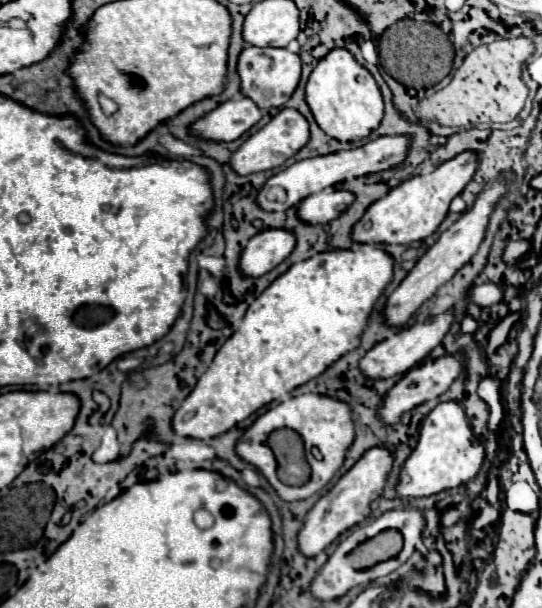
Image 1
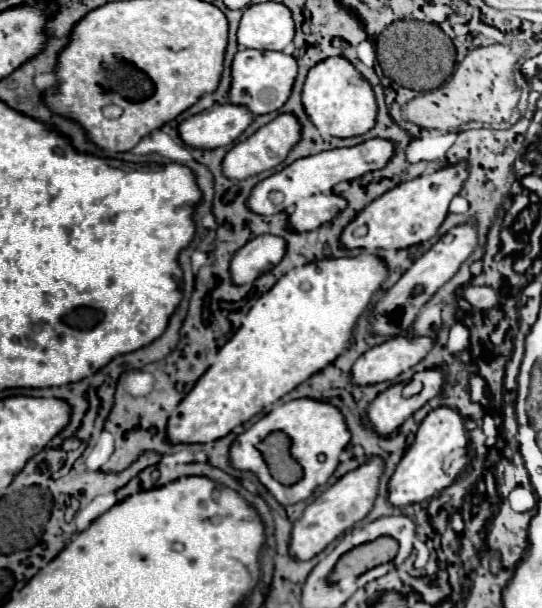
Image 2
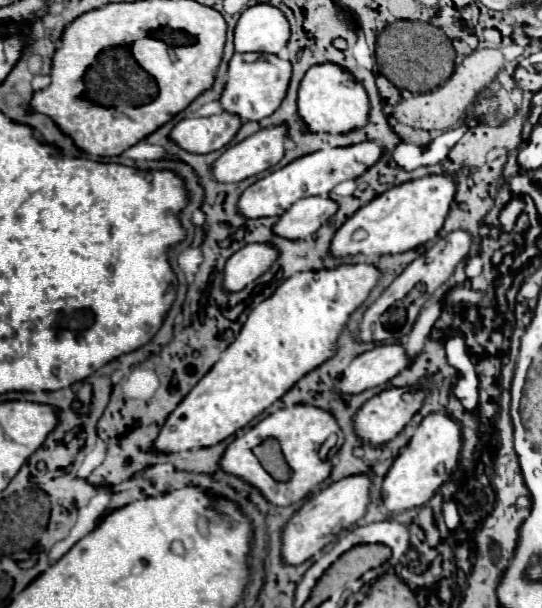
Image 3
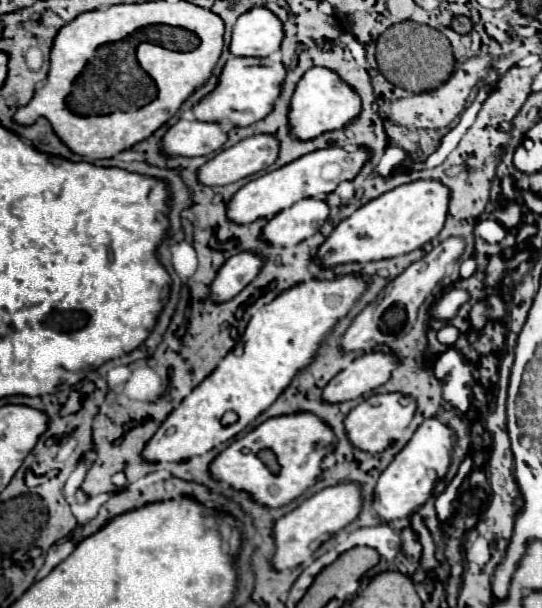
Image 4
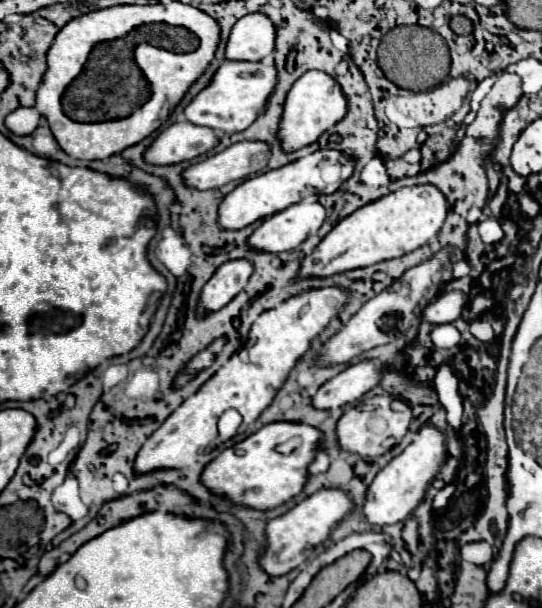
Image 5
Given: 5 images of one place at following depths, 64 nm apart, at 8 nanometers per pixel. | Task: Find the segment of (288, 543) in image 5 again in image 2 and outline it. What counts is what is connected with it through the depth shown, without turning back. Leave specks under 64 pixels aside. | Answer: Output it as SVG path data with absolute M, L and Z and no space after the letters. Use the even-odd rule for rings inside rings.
M372 456L370 460L360 464L356 470L344 474L334 486L322 492L312 504L308 504L300 522L294 524L292 540L290 540L290 554L298 560L310 560L316 554L320 554L332 540L344 534L348 528L362 522L376 502L382 472L384 472L384 460L380 456Z

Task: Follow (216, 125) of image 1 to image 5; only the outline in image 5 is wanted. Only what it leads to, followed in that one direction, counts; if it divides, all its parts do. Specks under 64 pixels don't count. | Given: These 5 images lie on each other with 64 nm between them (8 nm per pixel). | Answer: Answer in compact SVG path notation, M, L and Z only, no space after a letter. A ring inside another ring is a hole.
M184 120L162 130L146 150L144 158L152 164L176 164L210 152L218 142L220 138L216 136L216 130Z

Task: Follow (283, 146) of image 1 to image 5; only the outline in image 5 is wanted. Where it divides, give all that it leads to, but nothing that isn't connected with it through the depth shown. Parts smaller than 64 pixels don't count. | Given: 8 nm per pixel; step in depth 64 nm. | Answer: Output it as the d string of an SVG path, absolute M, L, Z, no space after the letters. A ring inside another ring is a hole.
M246 140L246 142L238 142L238 144L232 144L228 146L226 150L202 160L202 162L196 162L192 164L186 172L184 172L184 180L188 186L192 188L198 188L198 190L212 190L212 188L220 188L228 182L234 182L234 180L242 180L250 174L256 174L260 172L262 168L266 168L270 160L270 144L268 142L262 142L262 140Z

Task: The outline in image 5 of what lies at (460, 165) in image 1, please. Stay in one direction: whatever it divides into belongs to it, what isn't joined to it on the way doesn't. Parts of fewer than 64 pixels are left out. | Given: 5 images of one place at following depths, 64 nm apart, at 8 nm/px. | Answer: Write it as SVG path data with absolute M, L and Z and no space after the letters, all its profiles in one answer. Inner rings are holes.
M416 184L390 192L340 220L332 228L332 232L328 232L328 236L314 248L314 252L304 258L300 278L324 278L352 268L362 268L382 260L404 256L436 238L446 220L446 214L446 196L432 184Z

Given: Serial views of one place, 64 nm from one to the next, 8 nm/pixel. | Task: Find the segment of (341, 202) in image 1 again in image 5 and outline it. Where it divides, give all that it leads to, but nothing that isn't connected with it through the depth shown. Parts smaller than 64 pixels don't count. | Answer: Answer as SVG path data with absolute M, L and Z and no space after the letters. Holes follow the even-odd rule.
M298 202L264 220L262 226L248 238L248 242L256 250L274 254L292 250L306 238L314 236L324 218L326 208L320 202Z

